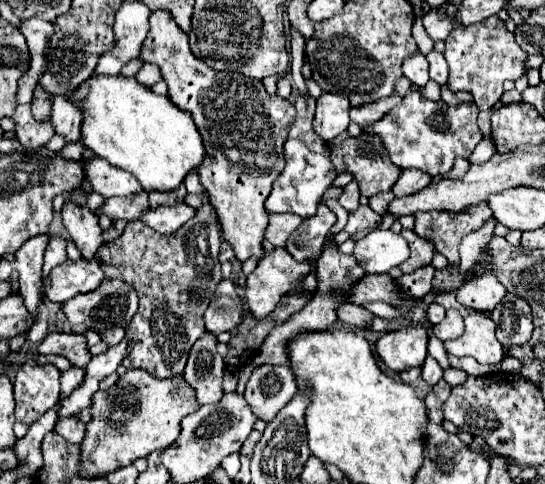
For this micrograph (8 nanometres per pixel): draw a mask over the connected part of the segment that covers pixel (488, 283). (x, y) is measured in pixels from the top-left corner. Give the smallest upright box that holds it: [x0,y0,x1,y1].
[456,270,504,312]

